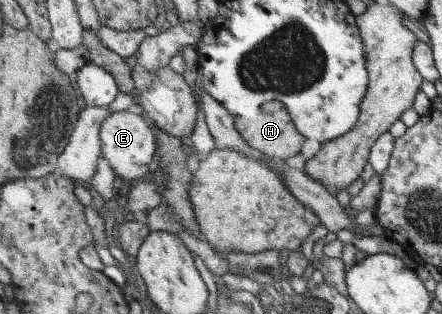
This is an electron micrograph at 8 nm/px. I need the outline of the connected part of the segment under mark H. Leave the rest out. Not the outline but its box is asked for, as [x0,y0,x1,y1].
[235,101,306,160]

